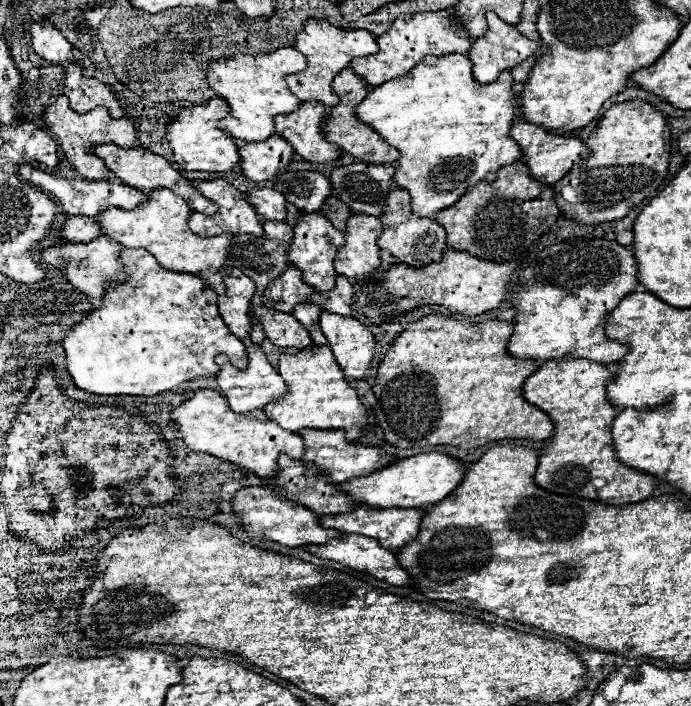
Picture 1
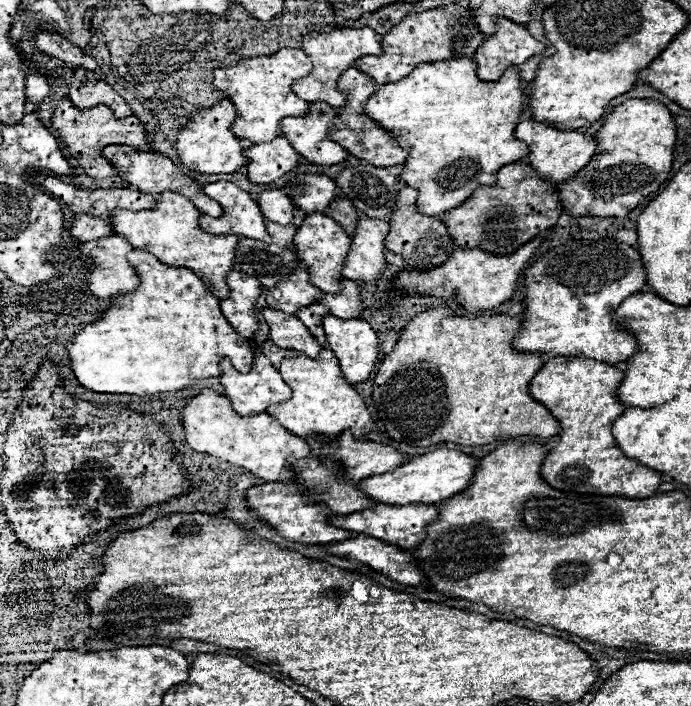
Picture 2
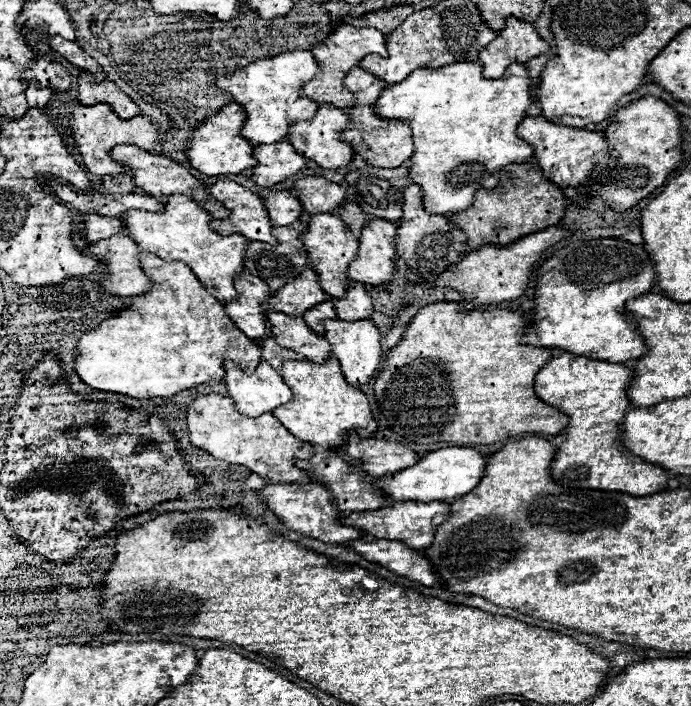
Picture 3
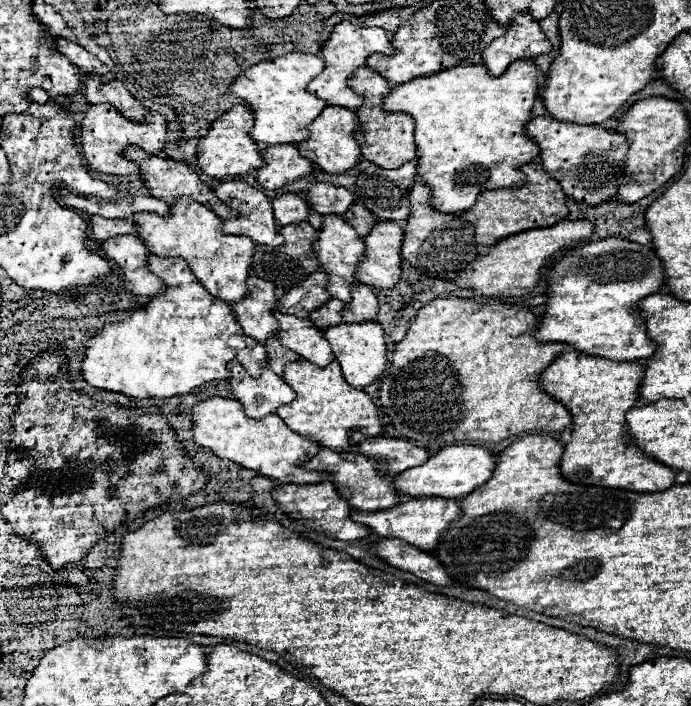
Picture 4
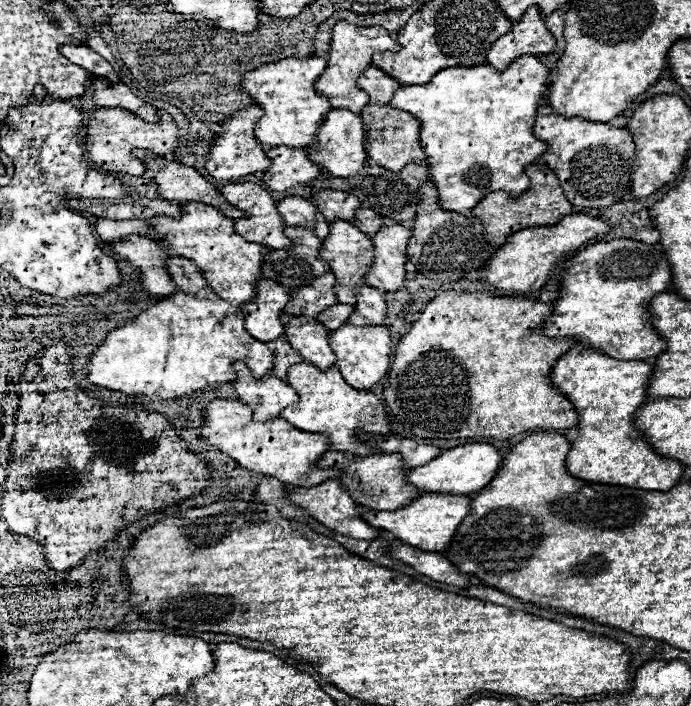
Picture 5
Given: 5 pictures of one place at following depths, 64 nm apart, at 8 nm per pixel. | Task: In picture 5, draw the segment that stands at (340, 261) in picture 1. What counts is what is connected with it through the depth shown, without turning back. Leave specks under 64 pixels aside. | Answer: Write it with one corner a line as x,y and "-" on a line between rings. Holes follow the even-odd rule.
400,224
382,226
374,236
370,236
374,244
374,262
368,270
368,276
364,276
364,284
384,292
402,288
406,244
410,236
410,230

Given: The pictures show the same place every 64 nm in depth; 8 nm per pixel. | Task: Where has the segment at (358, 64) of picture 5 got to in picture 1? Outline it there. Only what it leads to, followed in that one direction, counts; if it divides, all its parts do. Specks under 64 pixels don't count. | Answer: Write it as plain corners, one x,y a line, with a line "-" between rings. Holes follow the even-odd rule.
312,18
306,20
300,34
296,34
294,48
308,58
308,68
304,72
288,76
288,80
286,80
288,88
304,102
316,100
326,106
338,104
338,96
334,96
334,92
332,92
332,78
340,70
348,68
352,58
370,56
370,54
378,52
376,36
370,34
368,30
344,30
344,28
332,26
328,20
312,20

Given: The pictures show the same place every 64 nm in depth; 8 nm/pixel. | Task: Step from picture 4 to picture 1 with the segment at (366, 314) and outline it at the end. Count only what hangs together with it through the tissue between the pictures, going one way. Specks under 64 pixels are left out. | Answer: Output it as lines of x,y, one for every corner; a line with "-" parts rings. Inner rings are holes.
336,276
334,288
328,292
316,290
316,296
310,296
310,304
318,304
328,312
340,314
340,316
350,316
350,304
352,304
352,284
344,276

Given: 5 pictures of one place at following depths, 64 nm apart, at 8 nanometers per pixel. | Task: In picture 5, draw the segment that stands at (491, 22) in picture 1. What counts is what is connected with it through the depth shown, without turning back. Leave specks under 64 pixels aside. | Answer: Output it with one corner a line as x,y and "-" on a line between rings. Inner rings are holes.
530,6
522,14
520,22
514,22
512,30
508,34
500,36
500,40
496,40
496,44
492,44
492,48
488,50
486,62
502,72
518,56
550,54
554,50
554,46
556,46
556,40
544,26
544,20
538,14
538,8

